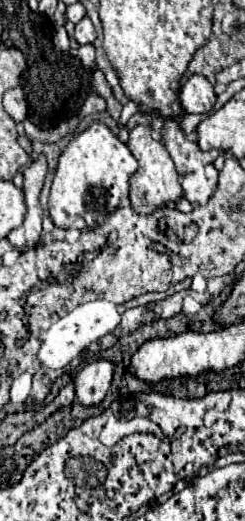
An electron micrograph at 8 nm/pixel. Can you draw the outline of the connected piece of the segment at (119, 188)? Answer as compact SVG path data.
M91 121L83 133L69 137L67 147L59 157L55 179L49 195L49 213L57 227L87 229L95 217L113 213L121 197L129 195L129 177L137 169L137 159L129 147L101 121Z

